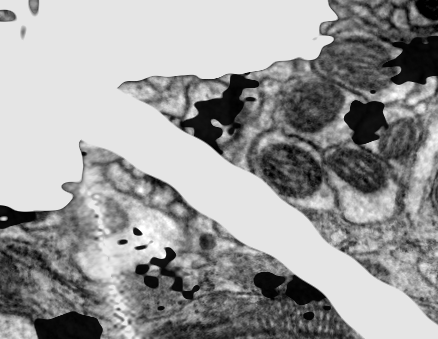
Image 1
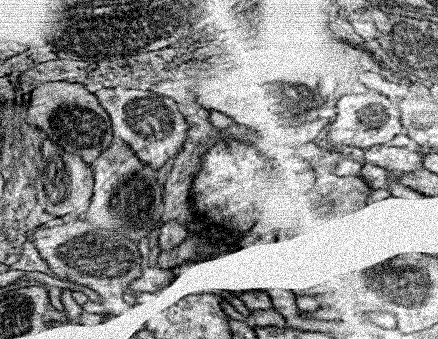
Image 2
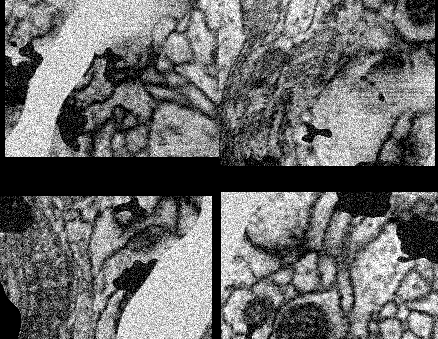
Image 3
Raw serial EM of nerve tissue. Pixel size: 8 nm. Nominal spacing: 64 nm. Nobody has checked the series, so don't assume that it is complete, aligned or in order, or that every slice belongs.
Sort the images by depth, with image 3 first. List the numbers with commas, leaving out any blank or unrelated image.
3, 2, 1

